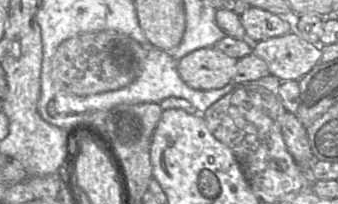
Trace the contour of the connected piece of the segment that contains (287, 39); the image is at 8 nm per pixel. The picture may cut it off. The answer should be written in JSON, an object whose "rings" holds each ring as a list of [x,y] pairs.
{"rings":[[[294,29],[283,36],[253,43],[252,54],[263,59],[269,74],[283,81],[299,81],[320,62],[321,46],[303,40]]]}

